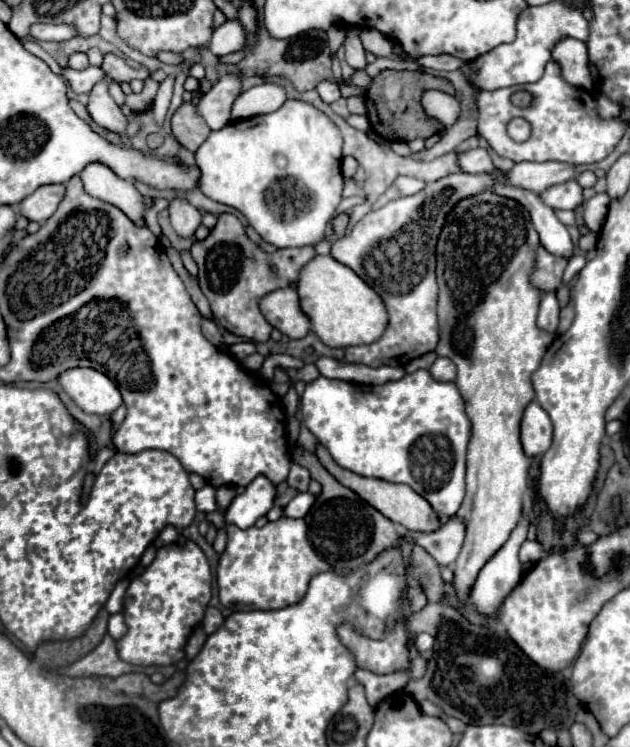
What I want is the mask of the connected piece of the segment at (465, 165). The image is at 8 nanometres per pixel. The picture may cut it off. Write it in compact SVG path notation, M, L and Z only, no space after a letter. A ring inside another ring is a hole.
M480 147L458 153L458 167L460 167L462 173L472 173L472 175L478 175L478 173L498 173L498 169L492 163L488 151L480 149Z

